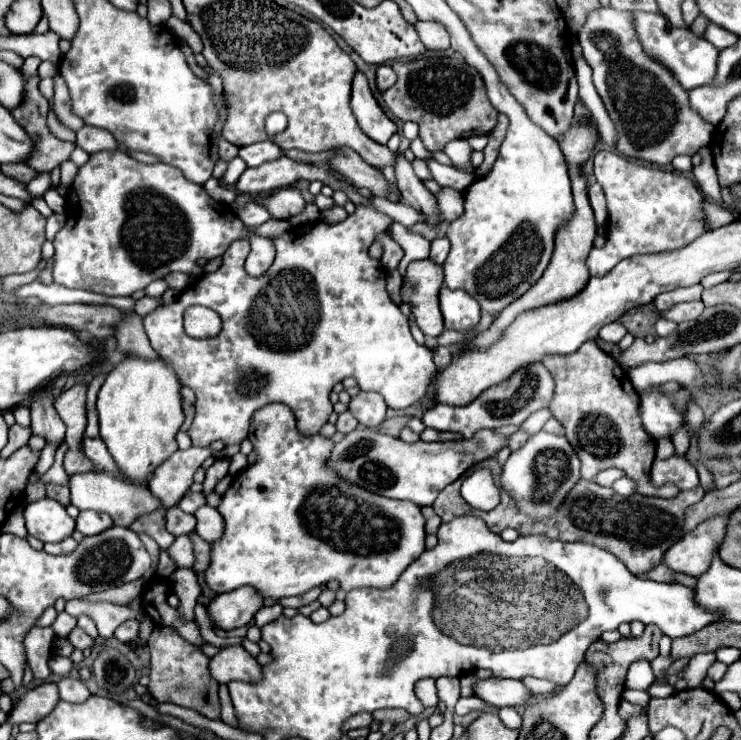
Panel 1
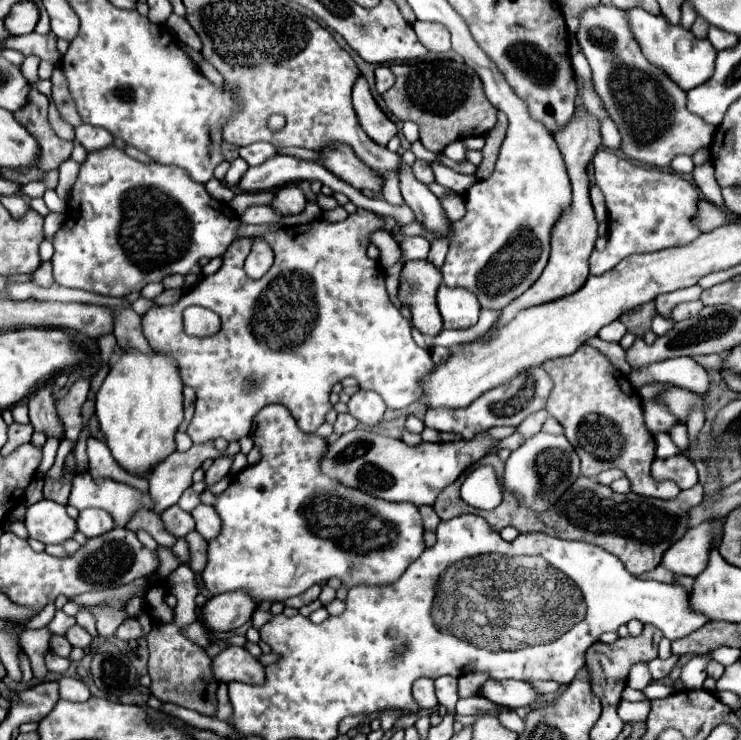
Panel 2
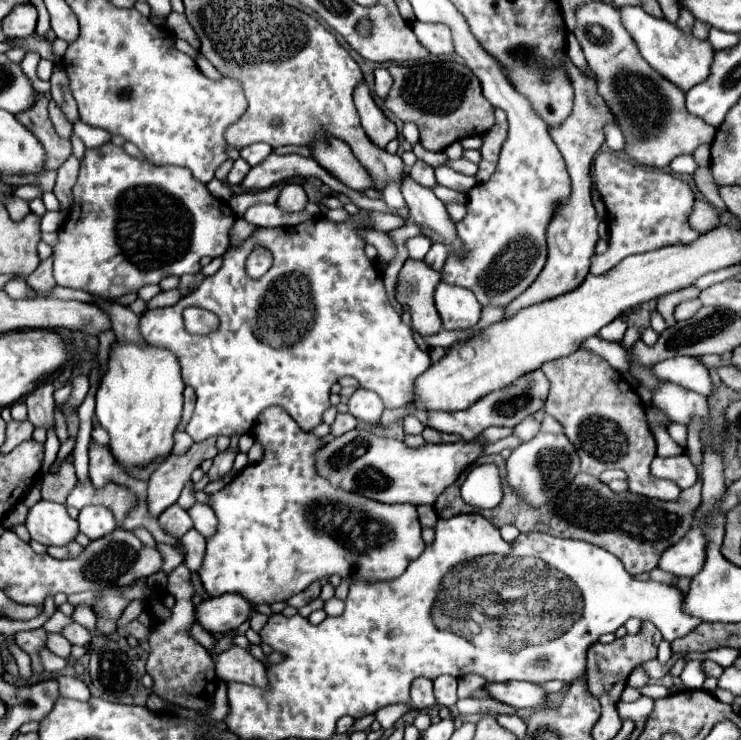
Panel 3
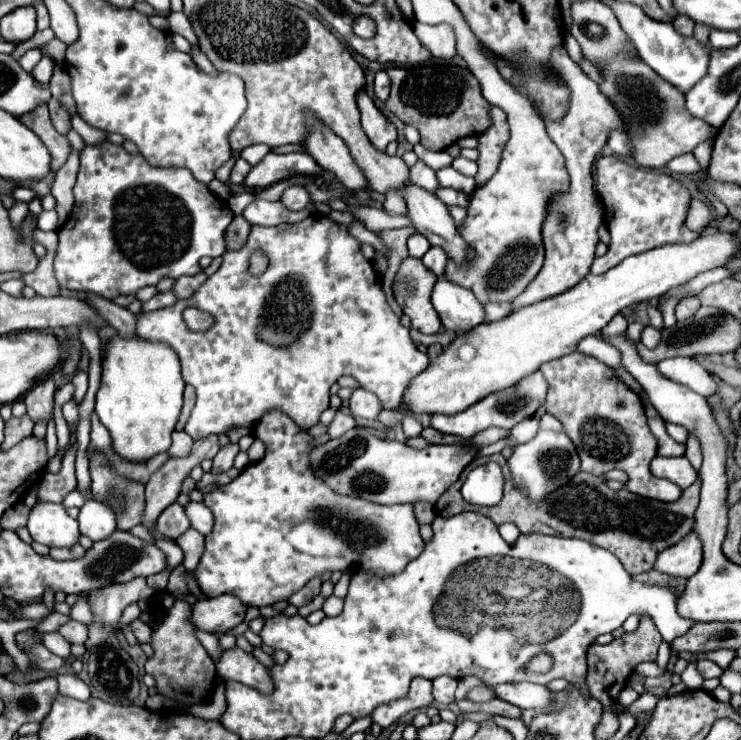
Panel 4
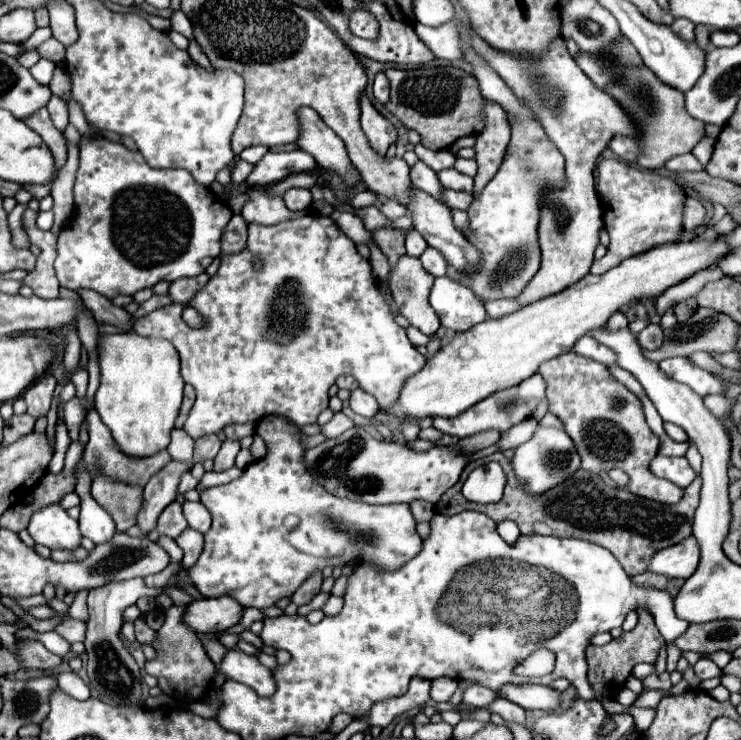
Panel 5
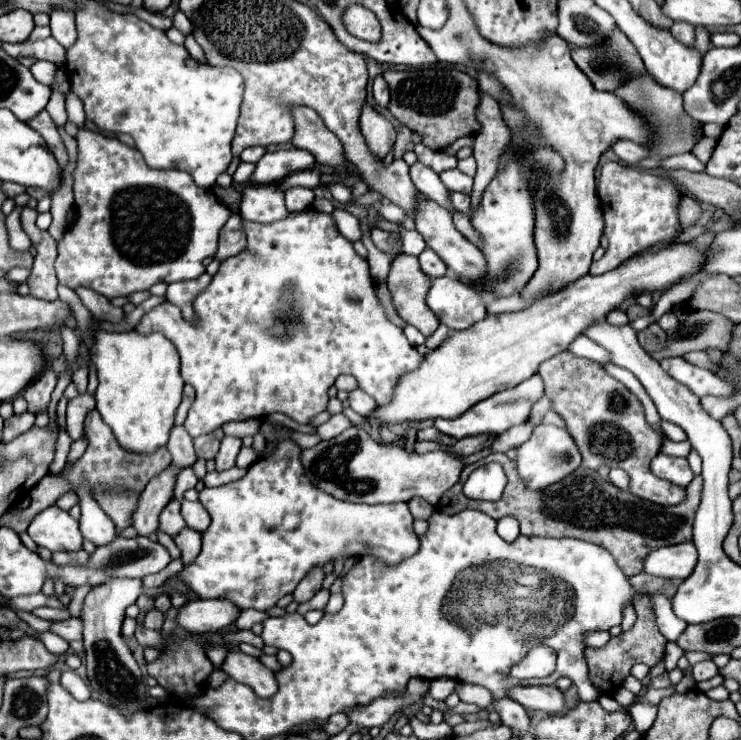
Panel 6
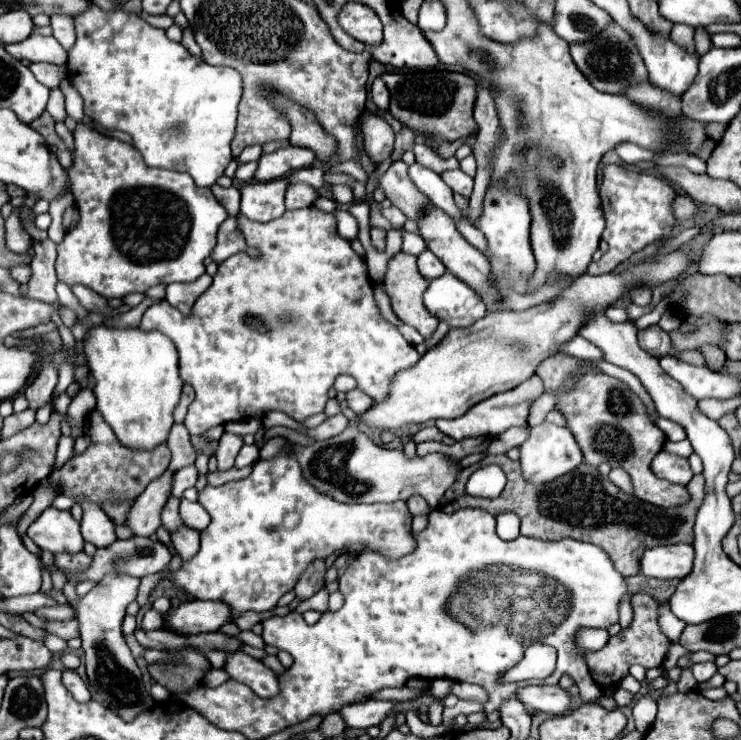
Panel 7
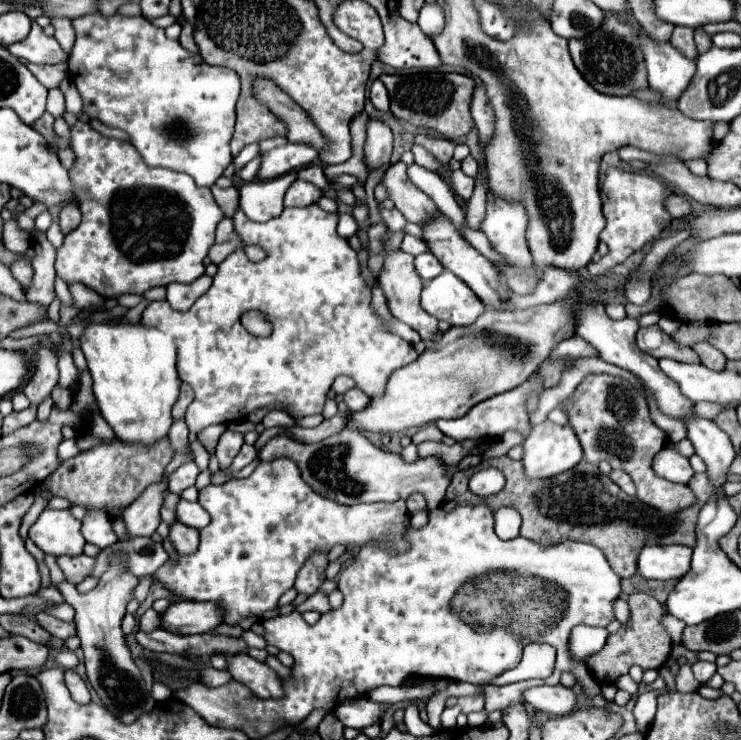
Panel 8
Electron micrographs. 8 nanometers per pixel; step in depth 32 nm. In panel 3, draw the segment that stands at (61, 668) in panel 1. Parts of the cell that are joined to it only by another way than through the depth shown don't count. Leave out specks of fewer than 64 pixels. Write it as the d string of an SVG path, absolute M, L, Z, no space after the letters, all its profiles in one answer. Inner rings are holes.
M40 648L38 656L40 656L42 666L44 666L44 670L46 670L46 672L60 672L60 670L64 670L64 668L66 668L66 664L68 664L64 658L60 658L60 656L52 654L48 648Z

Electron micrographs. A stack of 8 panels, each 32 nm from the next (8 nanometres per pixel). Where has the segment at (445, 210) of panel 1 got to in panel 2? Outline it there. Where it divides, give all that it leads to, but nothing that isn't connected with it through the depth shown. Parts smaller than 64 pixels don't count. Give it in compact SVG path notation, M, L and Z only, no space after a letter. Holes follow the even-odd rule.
M458 196L444 198L444 200L442 200L442 204L444 204L444 210L446 210L446 214L450 216L450 220L452 220L452 222L456 222L456 220L464 218L466 208L464 208L464 200L462 200L462 198L458 198Z

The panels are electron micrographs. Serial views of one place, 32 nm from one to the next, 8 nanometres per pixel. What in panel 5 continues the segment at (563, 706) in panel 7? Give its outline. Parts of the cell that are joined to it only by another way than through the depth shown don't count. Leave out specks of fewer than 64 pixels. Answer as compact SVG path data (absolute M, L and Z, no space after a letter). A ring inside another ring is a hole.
M508 684L502 692L504 698L516 702L524 710L544 710L554 712L560 706L560 692L552 686L536 686L536 684Z

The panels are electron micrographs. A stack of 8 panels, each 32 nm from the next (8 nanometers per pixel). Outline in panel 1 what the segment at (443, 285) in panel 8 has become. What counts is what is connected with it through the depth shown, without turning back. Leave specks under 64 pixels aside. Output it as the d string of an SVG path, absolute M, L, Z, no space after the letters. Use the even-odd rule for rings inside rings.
M442 286L438 298L440 298L440 312L444 316L446 330L466 332L478 324L480 304L468 292L450 290L448 286Z

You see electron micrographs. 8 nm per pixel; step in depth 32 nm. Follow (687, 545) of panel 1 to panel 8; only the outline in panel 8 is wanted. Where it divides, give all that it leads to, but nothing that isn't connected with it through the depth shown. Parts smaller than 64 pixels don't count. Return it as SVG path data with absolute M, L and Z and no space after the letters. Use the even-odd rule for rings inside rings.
M644 546L638 554L636 574L652 580L682 578L690 568L692 550L686 546Z

